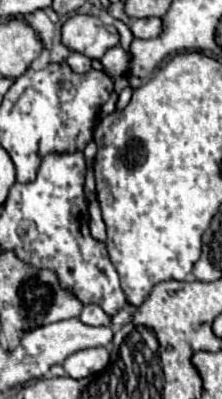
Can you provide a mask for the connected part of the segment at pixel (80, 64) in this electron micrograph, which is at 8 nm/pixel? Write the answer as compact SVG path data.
M75 51L67 57L67 63L69 63L69 67L71 67L75 73L87 73L87 71L91 69L91 59L87 59L85 55L79 55L79 53L75 53Z

